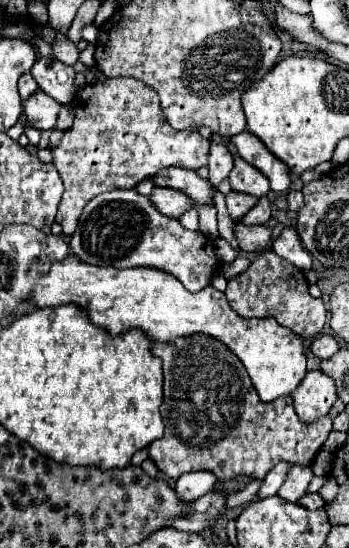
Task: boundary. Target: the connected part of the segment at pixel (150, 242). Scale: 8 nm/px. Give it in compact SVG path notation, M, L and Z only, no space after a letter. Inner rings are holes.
M135 190L103 192L87 202L79 218L79 226L69 242L73 254L97 266L113 268L157 268L173 274L189 292L199 292L211 284L213 274L221 268L213 242L203 232L181 226L179 220L159 214L147 196Z

